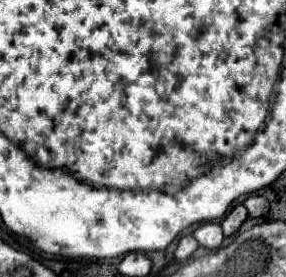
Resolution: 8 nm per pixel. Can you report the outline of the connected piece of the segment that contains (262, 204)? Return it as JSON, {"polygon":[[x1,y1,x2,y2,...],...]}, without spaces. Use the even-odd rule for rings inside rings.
{"polygon":[[250,195,244,201,244,207,248,209,250,217,262,217,268,211,268,199,262,197,262,195]]}

